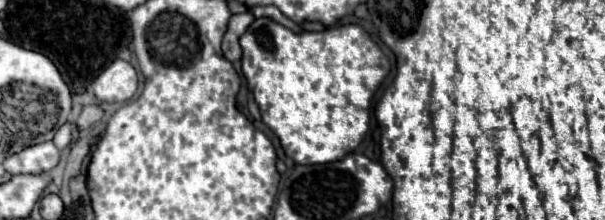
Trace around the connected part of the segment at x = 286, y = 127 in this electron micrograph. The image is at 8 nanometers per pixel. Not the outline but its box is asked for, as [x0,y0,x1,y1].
[241,18,389,164]

